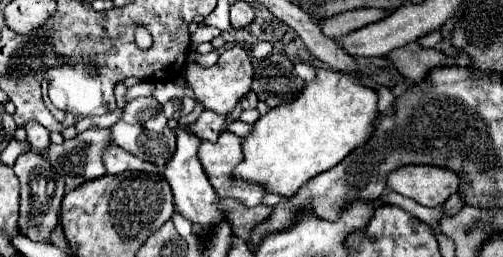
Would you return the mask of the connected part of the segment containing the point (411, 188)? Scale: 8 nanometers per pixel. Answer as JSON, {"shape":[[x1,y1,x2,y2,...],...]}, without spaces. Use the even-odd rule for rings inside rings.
{"shape":[[407,164,387,176,387,186,423,206,439,206,459,188,459,176,449,168]]}

